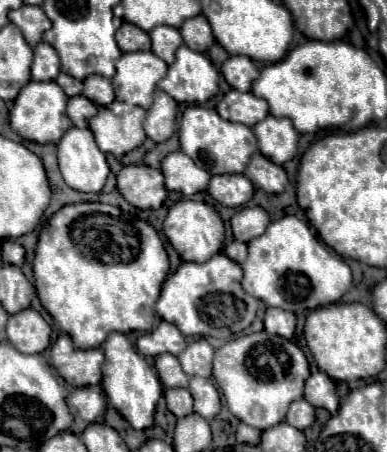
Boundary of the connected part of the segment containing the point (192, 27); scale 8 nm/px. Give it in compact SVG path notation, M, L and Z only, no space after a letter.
M195 16L185 20L185 24L181 26L181 36L187 44L187 48L193 48L195 52L205 52L215 44L215 38L211 34L211 26L207 22L205 16Z

